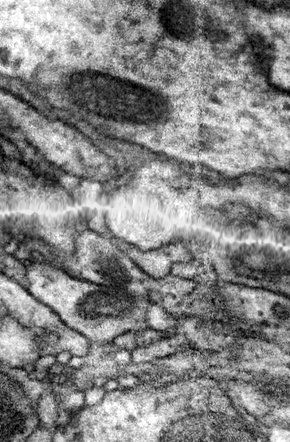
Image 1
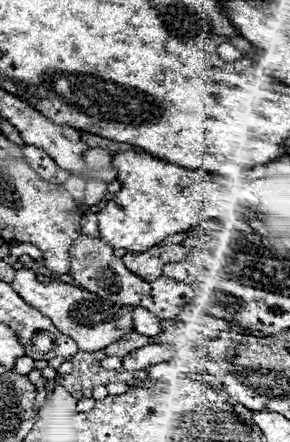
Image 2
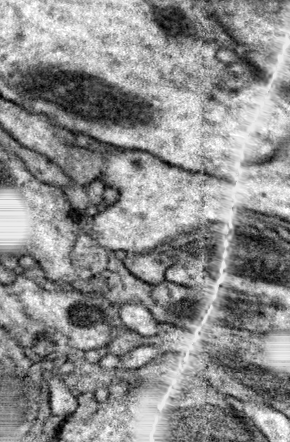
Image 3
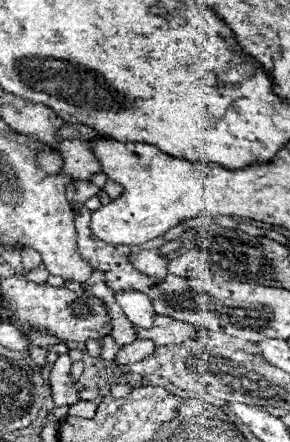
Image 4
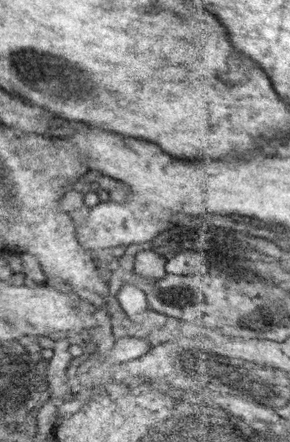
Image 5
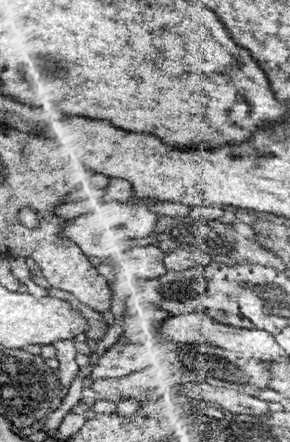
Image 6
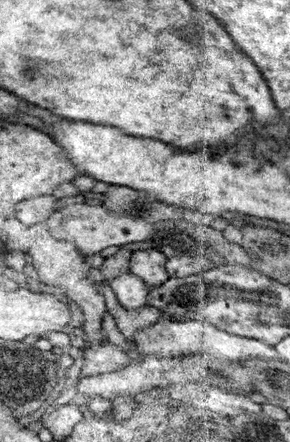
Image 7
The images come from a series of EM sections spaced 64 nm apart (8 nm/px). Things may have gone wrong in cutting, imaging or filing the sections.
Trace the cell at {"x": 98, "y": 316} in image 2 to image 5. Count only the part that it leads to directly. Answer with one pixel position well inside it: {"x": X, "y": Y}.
{"x": 37, "y": 311}

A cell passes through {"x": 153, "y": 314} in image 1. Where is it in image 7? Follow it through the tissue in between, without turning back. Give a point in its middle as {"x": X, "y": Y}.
{"x": 130, "y": 291}

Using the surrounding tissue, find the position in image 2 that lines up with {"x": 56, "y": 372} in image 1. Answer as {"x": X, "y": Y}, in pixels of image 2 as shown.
{"x": 49, "y": 376}

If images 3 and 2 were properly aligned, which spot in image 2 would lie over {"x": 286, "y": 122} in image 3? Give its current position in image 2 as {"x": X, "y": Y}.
{"x": 289, "y": 122}

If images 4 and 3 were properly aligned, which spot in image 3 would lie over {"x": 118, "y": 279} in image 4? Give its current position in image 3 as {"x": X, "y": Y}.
{"x": 116, "y": 286}

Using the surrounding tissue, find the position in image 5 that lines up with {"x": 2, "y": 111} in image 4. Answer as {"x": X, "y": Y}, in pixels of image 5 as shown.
{"x": 0, "y": 112}

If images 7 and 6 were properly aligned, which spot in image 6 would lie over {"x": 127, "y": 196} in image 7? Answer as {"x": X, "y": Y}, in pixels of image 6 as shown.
{"x": 123, "y": 190}

